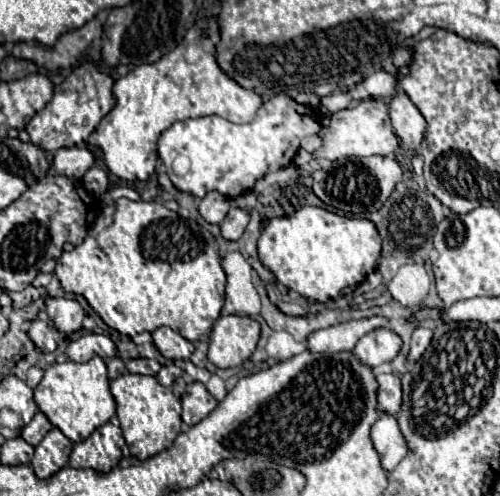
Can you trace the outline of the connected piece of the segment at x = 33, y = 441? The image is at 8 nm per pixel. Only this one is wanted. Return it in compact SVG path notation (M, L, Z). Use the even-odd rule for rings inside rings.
M39 411L39 413L35 413L35 417L31 419L31 423L23 427L21 437L23 437L29 445L35 447L35 445L51 431L51 427L53 427L53 425L49 423L49 419Z

